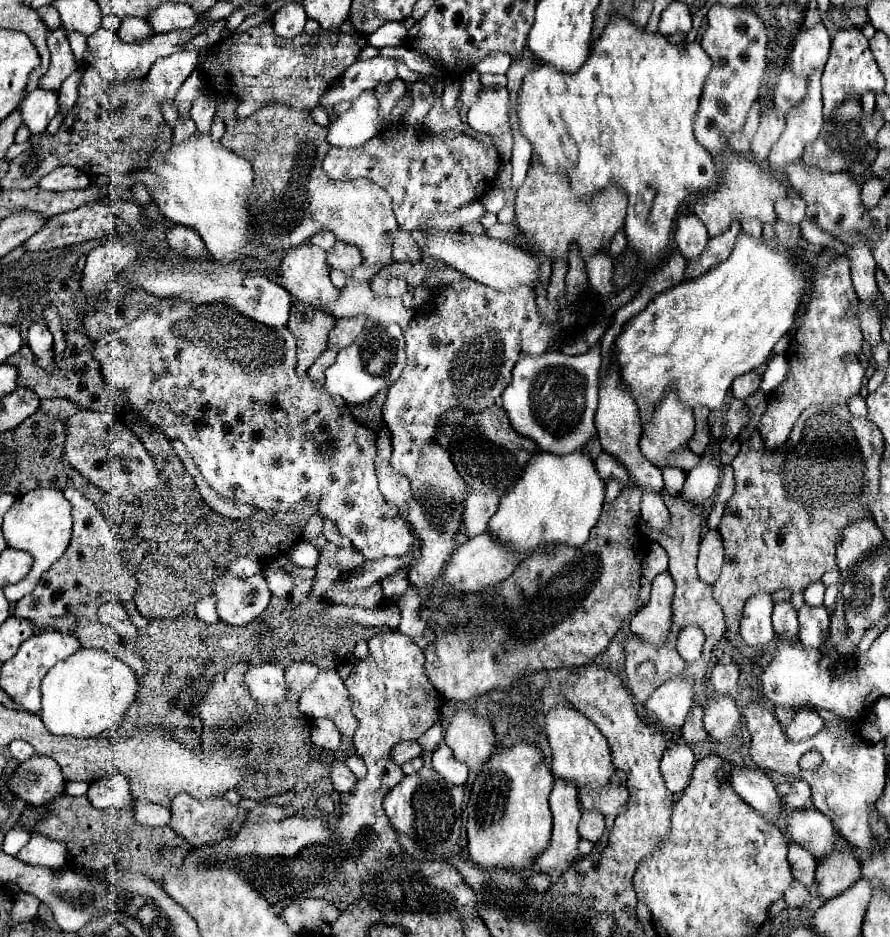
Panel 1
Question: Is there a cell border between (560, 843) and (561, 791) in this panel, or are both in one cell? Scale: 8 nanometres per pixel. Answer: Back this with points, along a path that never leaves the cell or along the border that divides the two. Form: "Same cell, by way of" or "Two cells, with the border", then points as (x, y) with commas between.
Same cell, by way of (564, 817)

